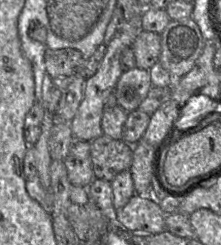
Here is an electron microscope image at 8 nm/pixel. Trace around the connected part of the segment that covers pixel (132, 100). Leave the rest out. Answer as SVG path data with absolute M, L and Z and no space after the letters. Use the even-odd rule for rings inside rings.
M133 68L124 71L115 87L116 103L126 112L138 109L152 87L148 70Z

